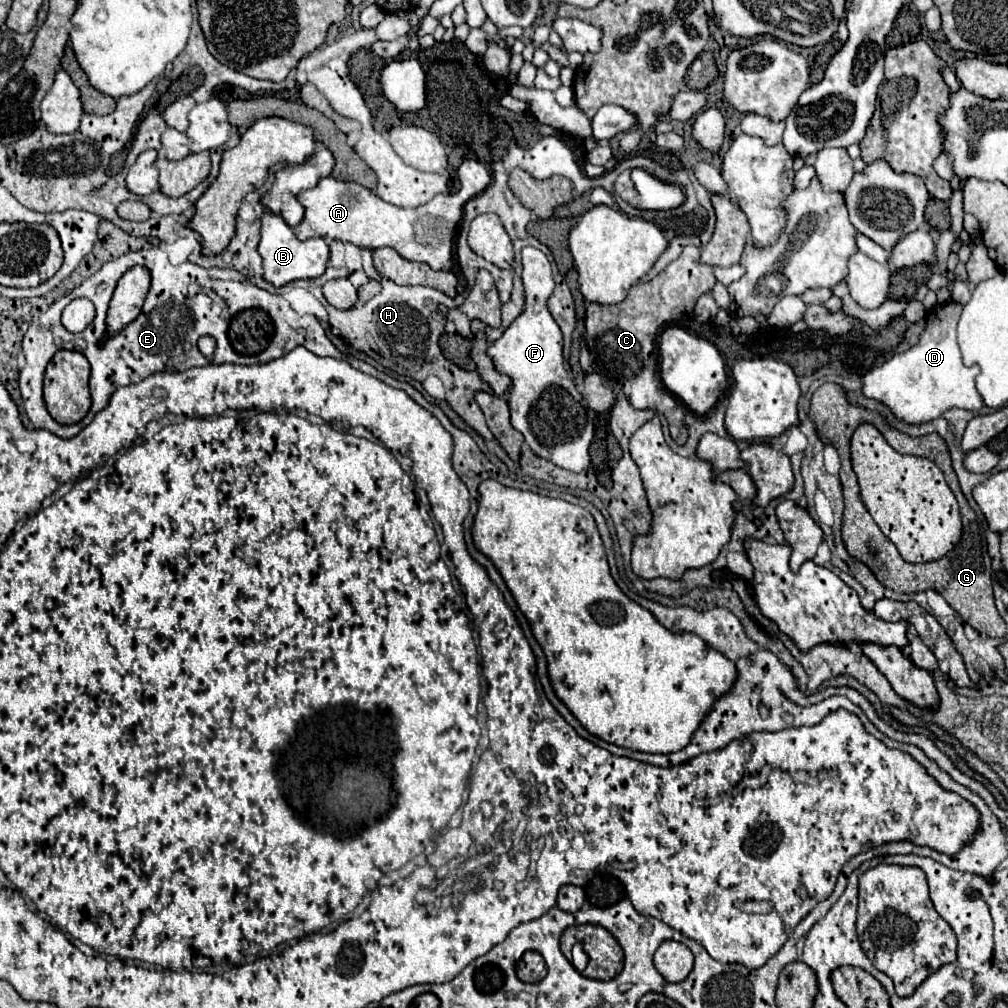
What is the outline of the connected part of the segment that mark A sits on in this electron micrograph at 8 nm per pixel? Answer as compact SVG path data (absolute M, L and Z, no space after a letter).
M327 176L327 178L321 178L319 184L313 190L301 192L299 200L305 206L305 218L293 230L295 230L295 236L299 240L307 240L307 238L313 238L313 236L325 236L325 238L331 238L331 240L351 242L355 246L369 248L369 250L377 250L381 246L391 246L407 260L427 262L433 270L441 270L451 260L453 234L455 234L455 228L457 228L457 210L461 206L461 212L463 212L465 202L471 200L471 198L473 196L459 196L459 192L457 194L437 194L427 204L409 210L409 208L397 208L397 206L381 200L377 194L363 188L361 184L341 182L341 180L335 180L333 176Z

